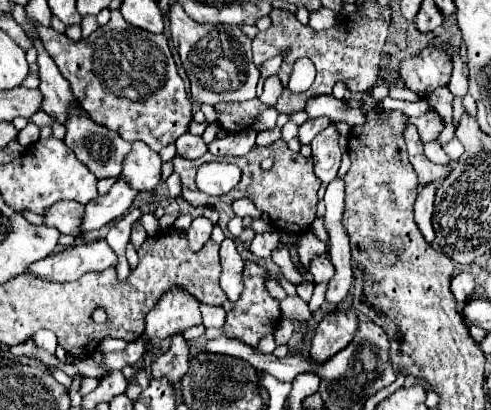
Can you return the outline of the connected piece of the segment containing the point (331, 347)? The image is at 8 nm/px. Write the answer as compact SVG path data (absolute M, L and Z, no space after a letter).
M340 310L336 314L326 314L316 328L308 358L312 358L316 364L330 360L334 354L338 354L350 344L356 334L356 328L358 316L352 312Z

